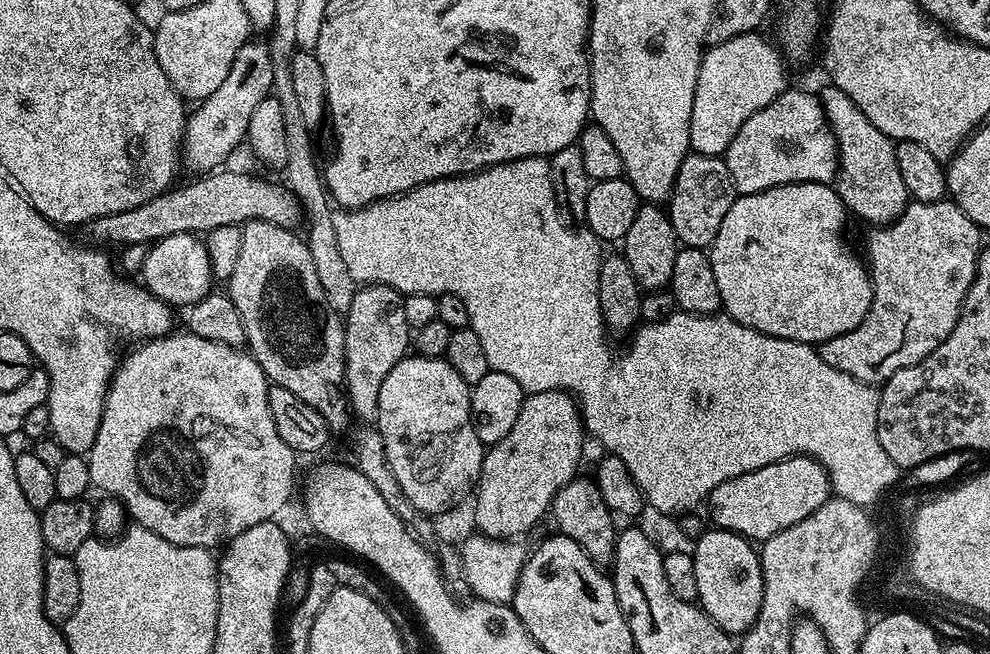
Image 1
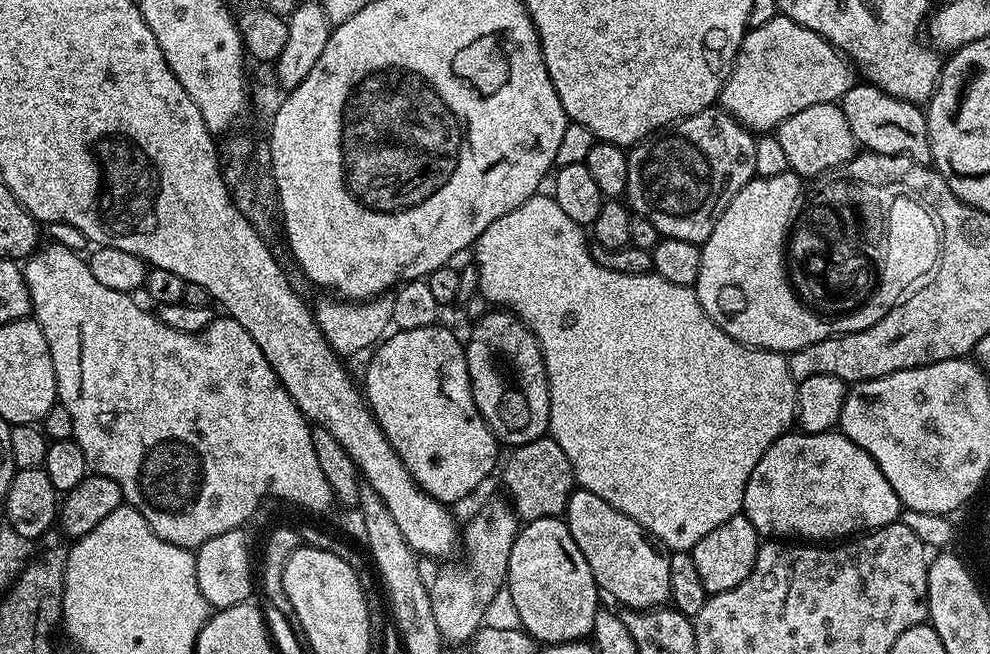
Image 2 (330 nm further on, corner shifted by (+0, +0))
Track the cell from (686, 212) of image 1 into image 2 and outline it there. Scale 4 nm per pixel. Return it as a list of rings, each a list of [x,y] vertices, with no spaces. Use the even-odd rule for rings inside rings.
[[[719,106],[702,110],[685,120],[667,124],[646,139],[631,145],[628,152],[630,178],[627,203],[637,216],[644,216],[660,231],[661,237],[682,238],[682,242],[703,245],[710,238],[722,210],[730,206],[734,194],[742,190],[756,176],[754,146],[757,137]]]

